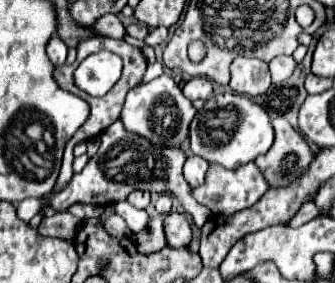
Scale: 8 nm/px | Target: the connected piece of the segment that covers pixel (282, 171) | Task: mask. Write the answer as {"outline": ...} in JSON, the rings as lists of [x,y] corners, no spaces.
{"outline":[[[286,118],[272,120],[276,140],[272,148],[256,158],[260,170],[264,170],[272,186],[286,186],[292,178],[298,178],[312,160],[312,150],[306,140],[288,124]]]}

